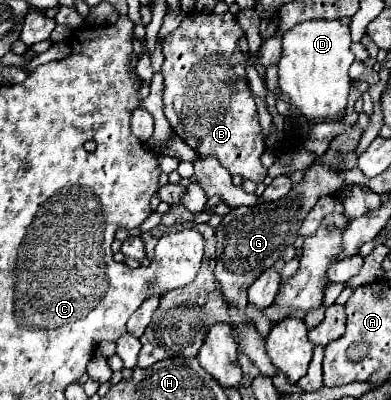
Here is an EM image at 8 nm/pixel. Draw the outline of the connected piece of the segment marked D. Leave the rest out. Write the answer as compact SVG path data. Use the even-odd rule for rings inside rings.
M309 20L283 34L283 54L279 60L279 86L289 94L291 104L311 122L339 122L347 108L349 66L355 60L349 50L349 26L341 20Z

